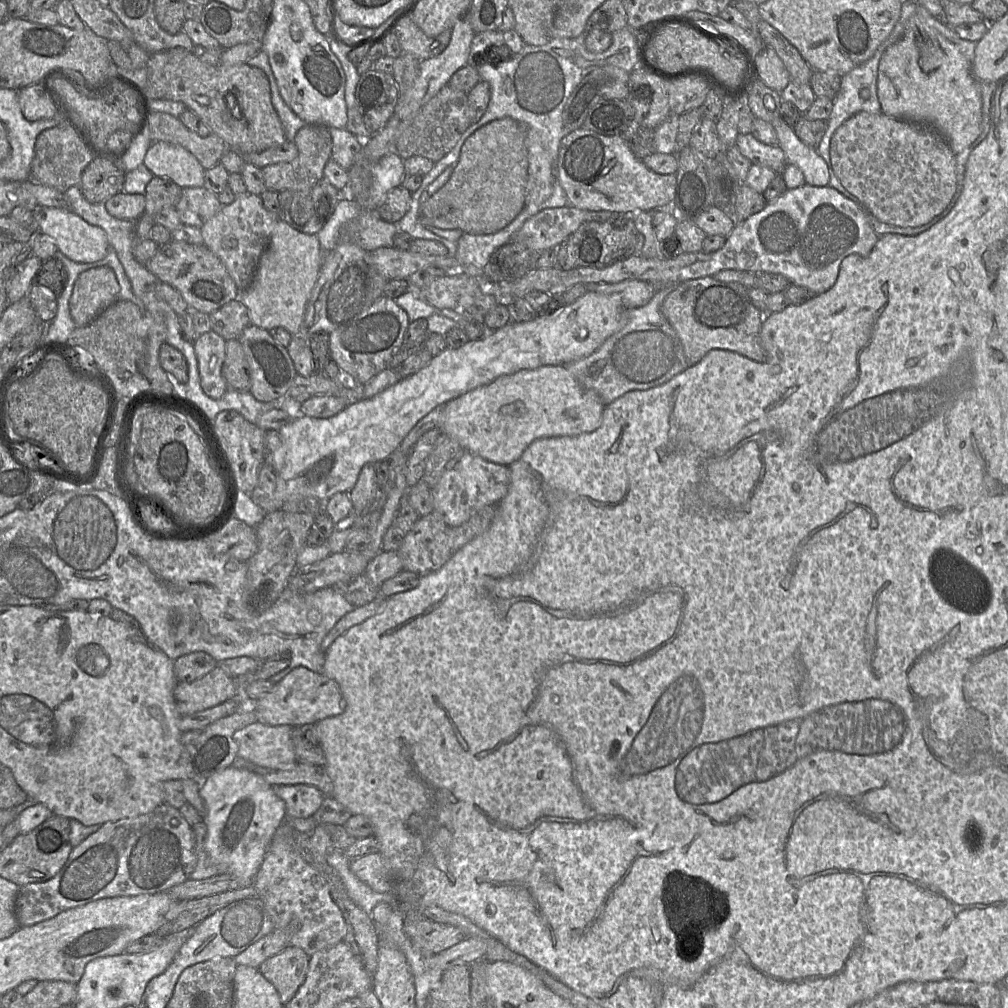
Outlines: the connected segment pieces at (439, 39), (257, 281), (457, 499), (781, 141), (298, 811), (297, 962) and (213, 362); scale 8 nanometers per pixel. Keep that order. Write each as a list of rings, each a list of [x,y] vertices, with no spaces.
[[[411,17],[401,19],[394,31],[398,37],[403,53],[414,55],[419,60],[425,60],[441,54],[451,39],[451,30],[445,30],[438,36],[427,36]]]
[[[278,220],[251,284],[239,292],[238,299],[247,307],[250,323],[268,331],[282,327],[297,335],[322,262],[323,250],[316,235],[304,234]]]
[[[463,450],[447,463],[441,479],[432,488],[434,511],[439,513],[449,526],[460,526],[483,507],[497,505],[506,496],[509,485],[510,470],[507,466],[485,460],[477,454]]]
[[[780,116],[773,119],[771,124],[777,134],[778,146],[783,150],[787,162],[801,169],[805,183],[811,186],[827,186],[828,167],[817,153],[817,149],[803,143],[795,134],[793,127],[788,126]]]
[[[279,784],[272,789],[284,801],[285,815],[293,818],[312,816],[324,799],[318,788],[308,784]]]
[[[287,946],[260,966],[261,974],[275,987],[280,1000],[287,1004],[304,983],[310,956],[301,948]]]
[[[210,330],[199,336],[193,346],[202,390],[212,399],[220,399],[228,390],[221,372],[226,355],[226,340]]]

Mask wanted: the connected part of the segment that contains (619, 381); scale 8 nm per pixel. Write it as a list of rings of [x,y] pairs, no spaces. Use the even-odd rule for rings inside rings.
[[[678,284],[657,289],[644,306],[625,311],[625,323],[592,354],[564,364],[581,386],[596,392],[606,405],[634,390],[648,390],[672,379],[688,368],[683,345],[661,312],[666,296]]]

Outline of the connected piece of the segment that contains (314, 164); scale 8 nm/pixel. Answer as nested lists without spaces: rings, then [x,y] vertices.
[[[306,124],[296,133],[293,142],[298,150],[293,161],[267,165],[261,170],[266,189],[293,192],[290,216],[295,224],[304,225],[313,213],[312,189],[323,178],[324,167],[331,159],[332,138],[326,126]]]

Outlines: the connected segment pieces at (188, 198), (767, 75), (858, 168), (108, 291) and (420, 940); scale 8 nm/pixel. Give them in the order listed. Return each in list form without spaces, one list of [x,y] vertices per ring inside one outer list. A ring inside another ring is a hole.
[[[205,187],[182,188],[180,200],[175,206],[181,222],[201,228],[222,206],[217,195]]]
[[[764,46],[761,50],[757,50],[754,60],[758,79],[767,87],[781,93],[789,84],[790,75],[776,52],[772,48]]]
[[[858,112],[843,122],[830,141],[832,168],[842,186],[880,222],[897,227],[922,226],[948,209],[956,198],[956,154],[932,128],[884,113]]]
[[[97,267],[81,273],[69,300],[70,315],[77,327],[96,319],[116,300],[120,286],[109,267]]]
[[[415,910],[406,911],[403,930],[425,957],[441,953],[467,937],[459,928],[430,920]]]

